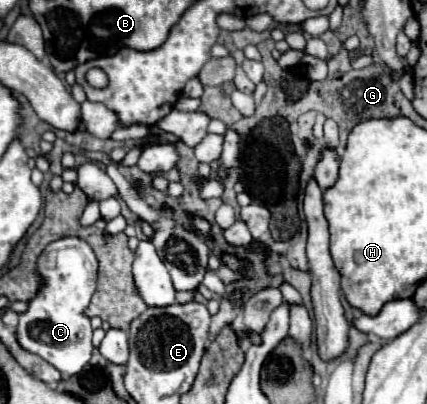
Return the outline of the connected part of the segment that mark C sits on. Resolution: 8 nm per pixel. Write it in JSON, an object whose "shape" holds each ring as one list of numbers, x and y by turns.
{"shape":[[65,237,49,243,37,257,41,285,29,301,27,311,19,315,17,339,21,347,43,357,65,377,77,375,89,363,93,353,93,329,85,309,97,287,97,267,99,263,93,249,79,237]]}

